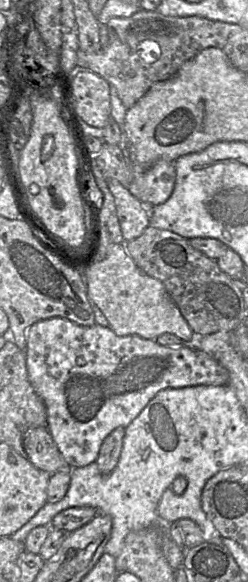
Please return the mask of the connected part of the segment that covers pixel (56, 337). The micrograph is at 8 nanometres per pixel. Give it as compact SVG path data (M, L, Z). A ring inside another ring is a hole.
M61 317L44 319L28 328L25 358L29 381L46 407L48 430L71 468L96 462L104 439L115 428L126 428L159 391L197 385L222 386L229 380L227 369L199 349L184 344L161 346L156 340L137 335L118 336L110 328L98 324L80 326Z

